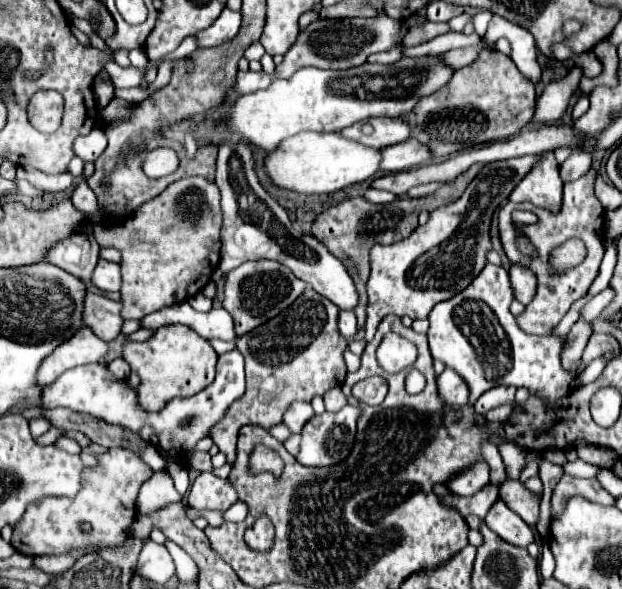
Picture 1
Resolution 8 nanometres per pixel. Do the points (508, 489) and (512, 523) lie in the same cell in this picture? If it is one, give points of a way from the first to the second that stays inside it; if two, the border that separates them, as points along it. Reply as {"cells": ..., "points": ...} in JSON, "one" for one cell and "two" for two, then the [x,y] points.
{"cells":"two","points":[[499,498],[508,505],[511,511],[520,515],[534,530]]}

